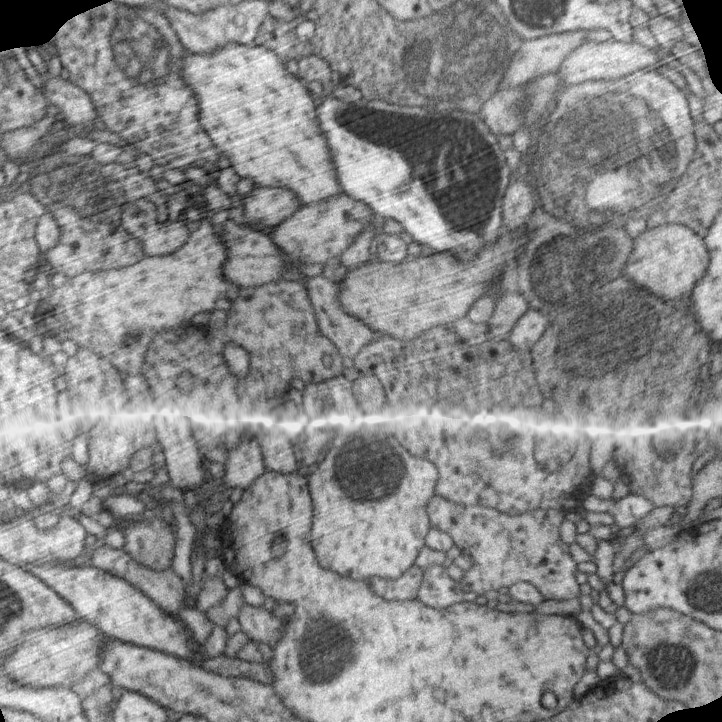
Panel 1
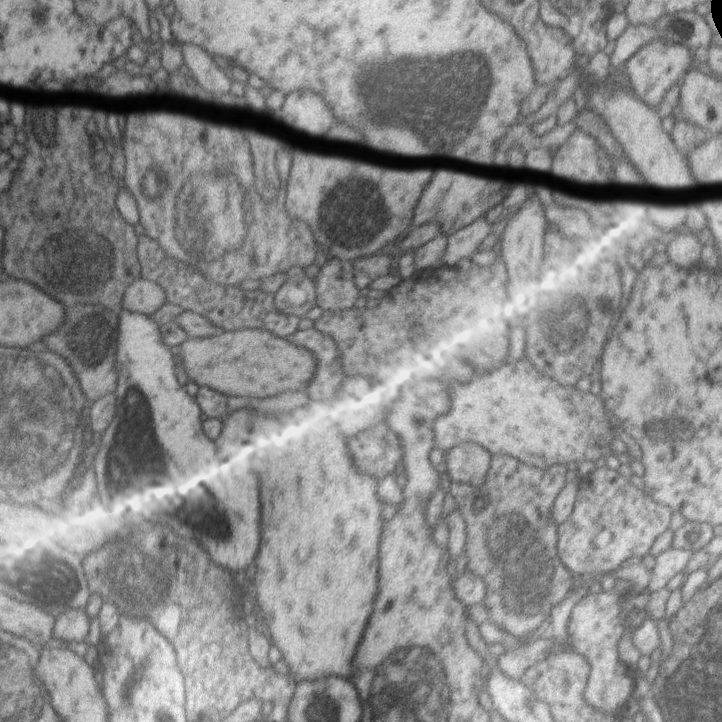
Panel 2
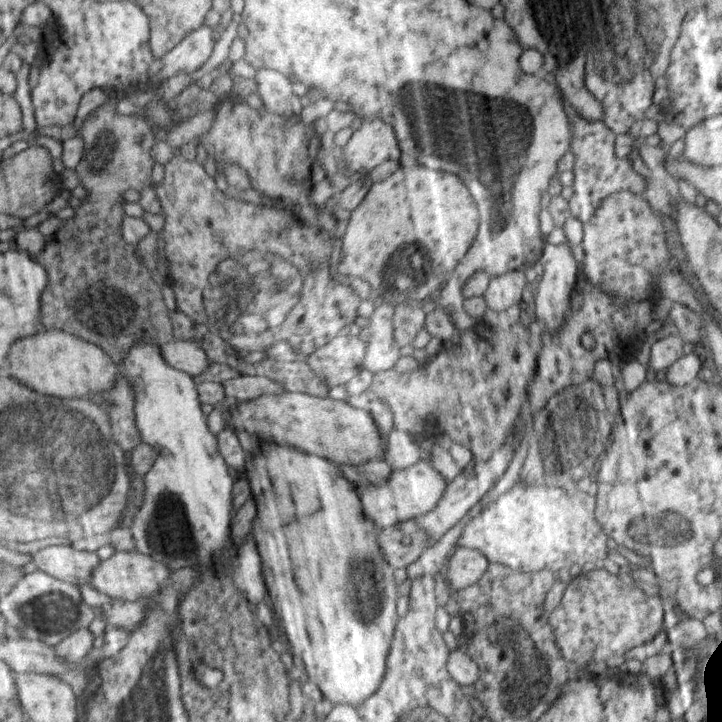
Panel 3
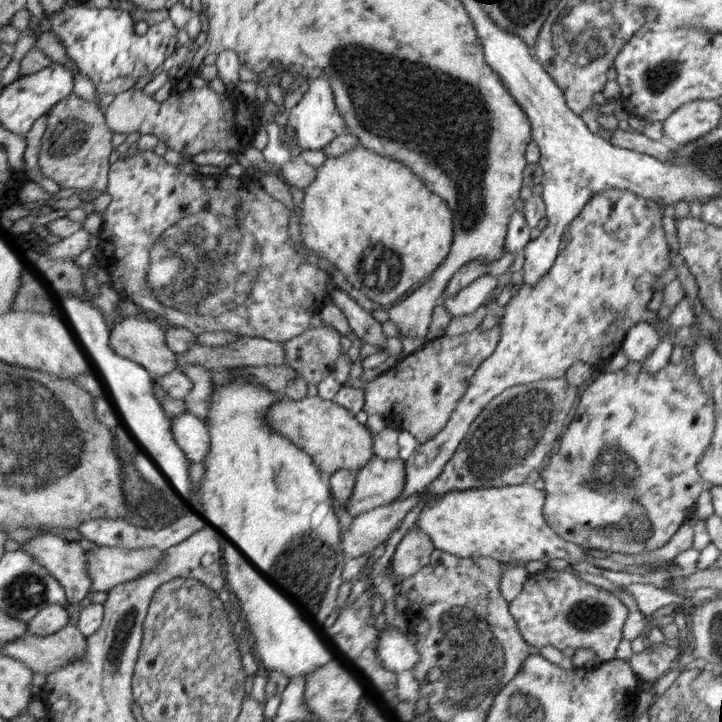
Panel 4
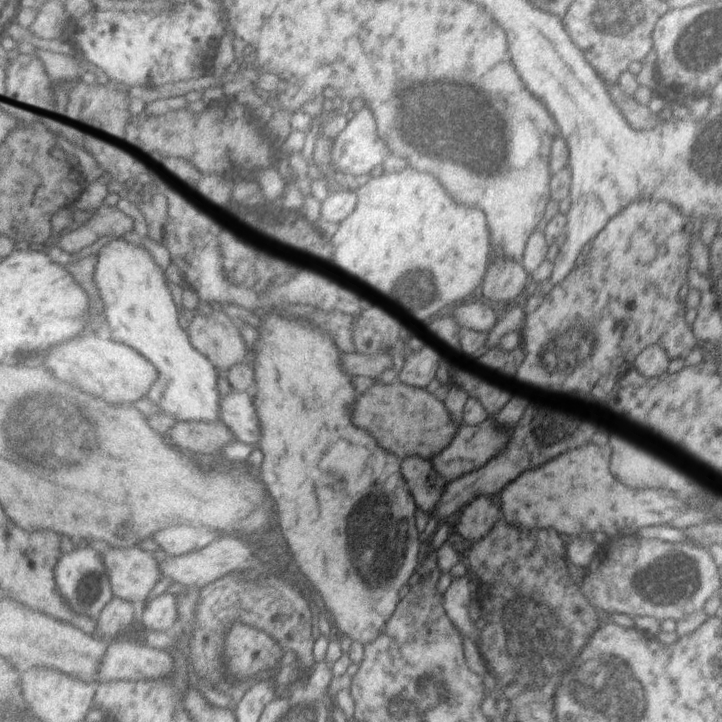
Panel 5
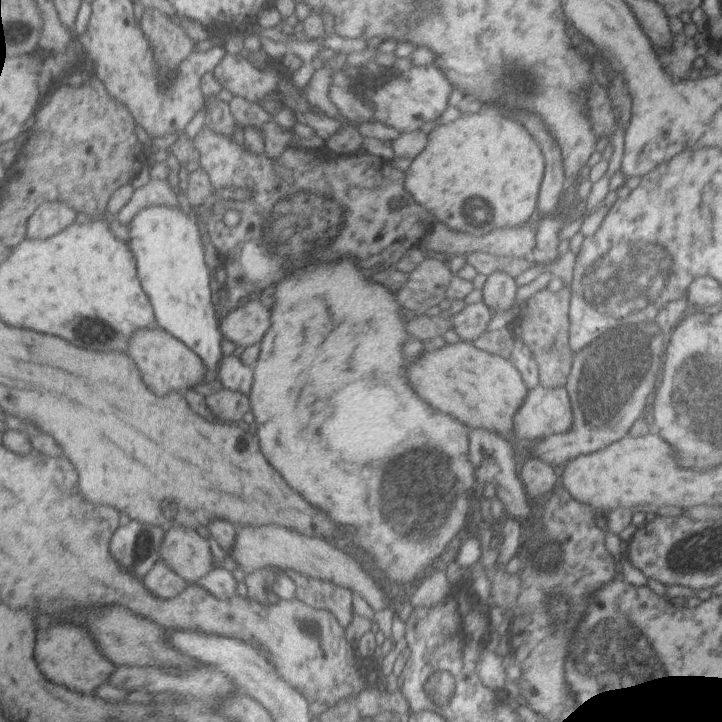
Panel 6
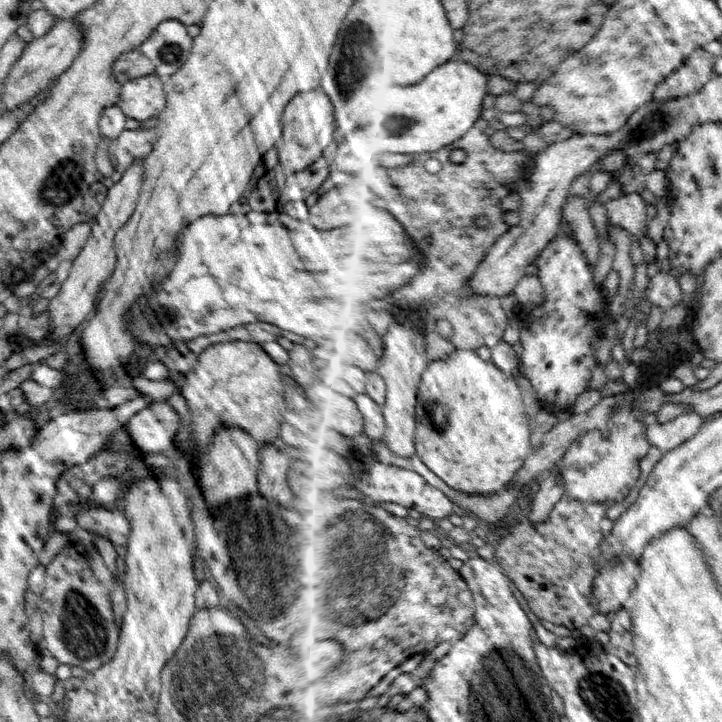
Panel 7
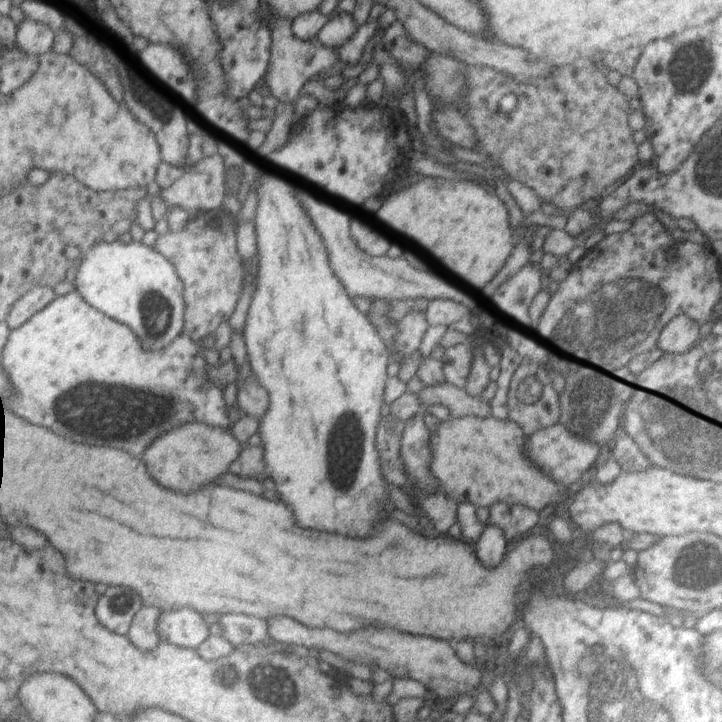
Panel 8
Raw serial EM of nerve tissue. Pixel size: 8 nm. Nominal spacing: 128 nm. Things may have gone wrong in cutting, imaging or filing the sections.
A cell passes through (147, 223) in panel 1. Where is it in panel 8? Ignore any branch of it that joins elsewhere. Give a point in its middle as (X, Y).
(514, 520)

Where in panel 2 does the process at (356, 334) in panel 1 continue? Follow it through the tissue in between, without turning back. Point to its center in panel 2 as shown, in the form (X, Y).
(328, 381)

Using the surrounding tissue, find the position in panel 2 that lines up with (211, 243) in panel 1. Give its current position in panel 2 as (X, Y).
(431, 432)

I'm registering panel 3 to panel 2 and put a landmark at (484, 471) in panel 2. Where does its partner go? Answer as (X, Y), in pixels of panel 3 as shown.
(482, 575)

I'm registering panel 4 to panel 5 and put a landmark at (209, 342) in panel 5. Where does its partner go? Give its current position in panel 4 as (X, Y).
(140, 358)

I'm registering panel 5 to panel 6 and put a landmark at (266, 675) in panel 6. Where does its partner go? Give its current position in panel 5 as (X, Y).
(192, 697)

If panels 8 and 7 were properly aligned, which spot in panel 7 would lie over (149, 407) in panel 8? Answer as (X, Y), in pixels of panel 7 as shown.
(339, 114)

